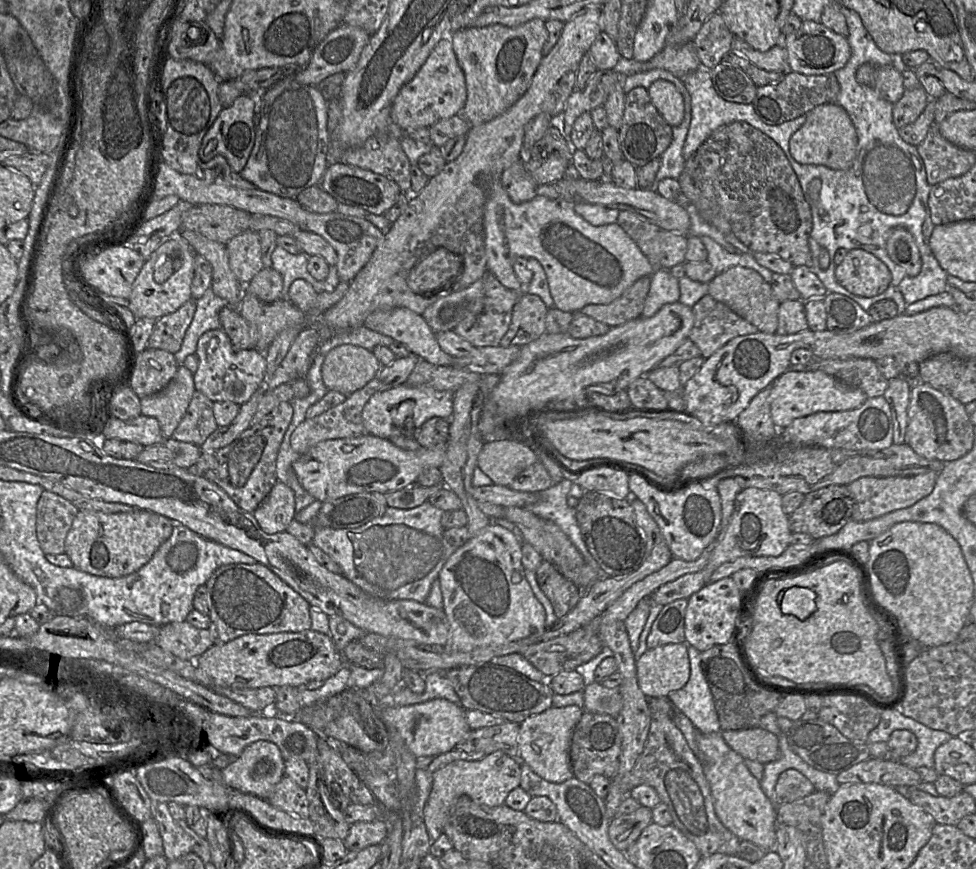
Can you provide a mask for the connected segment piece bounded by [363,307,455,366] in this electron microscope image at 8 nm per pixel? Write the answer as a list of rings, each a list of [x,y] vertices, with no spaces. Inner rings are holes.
[[[407,308],[375,311],[363,326],[404,344],[411,353],[434,365],[451,366],[455,360],[440,348],[425,319]]]

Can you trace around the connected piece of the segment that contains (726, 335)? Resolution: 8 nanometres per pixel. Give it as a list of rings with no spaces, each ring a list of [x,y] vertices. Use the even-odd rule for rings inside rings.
[[[708,294],[692,307],[692,311],[694,323],[687,339],[697,345],[705,359],[731,339],[758,332],[756,326]]]

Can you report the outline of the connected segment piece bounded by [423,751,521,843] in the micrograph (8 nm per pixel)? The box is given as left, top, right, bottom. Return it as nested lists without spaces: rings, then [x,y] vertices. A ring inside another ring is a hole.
[[[495,751],[474,761],[458,760],[432,773],[432,788],[423,809],[424,823],[431,840],[436,841],[444,833],[444,824],[456,800],[467,795],[472,800],[488,807],[504,804],[510,791],[519,787],[521,780],[521,760],[502,751]]]

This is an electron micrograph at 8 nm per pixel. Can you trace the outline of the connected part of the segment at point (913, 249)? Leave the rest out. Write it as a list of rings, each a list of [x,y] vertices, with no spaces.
[[[903,227],[889,231],[886,250],[893,262],[901,266],[909,276],[917,276],[922,267],[922,260],[912,234]]]

